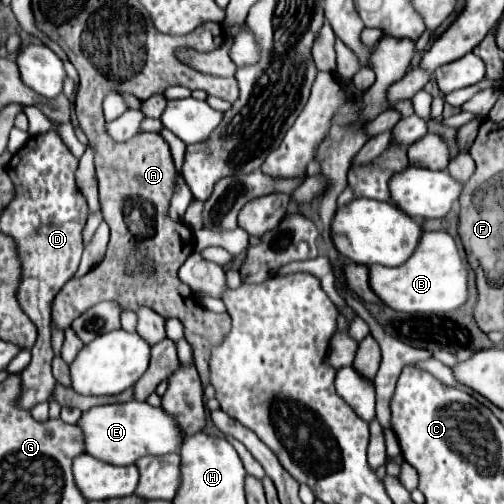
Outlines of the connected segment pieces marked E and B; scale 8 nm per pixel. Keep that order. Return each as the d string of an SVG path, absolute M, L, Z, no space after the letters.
M125 402L125 404L109 404L109 406L95 406L81 414L77 426L83 432L83 450L97 460L107 464L125 466L135 464L141 456L153 454L169 454L179 452L183 442L183 432L175 420L171 420L161 408L153 408L147 402Z
M443 230L423 232L415 252L409 256L409 260L405 264L401 264L397 268L387 268L387 266L379 266L379 264L369 266L369 286L385 306L399 310L399 312L427 312L427 314L449 312L449 310L459 308L467 300L467 270L463 268L455 240L447 232L443 232Z

